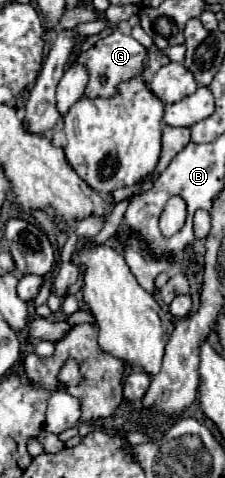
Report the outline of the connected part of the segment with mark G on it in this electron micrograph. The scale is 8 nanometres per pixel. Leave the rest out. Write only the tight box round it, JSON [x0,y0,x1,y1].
[79,30,147,96]

